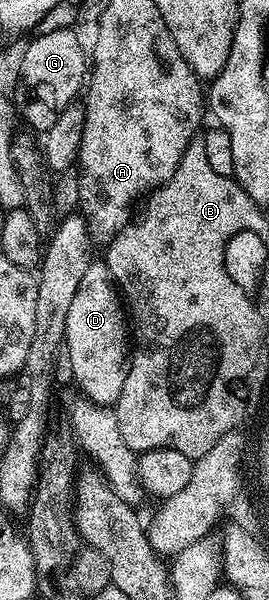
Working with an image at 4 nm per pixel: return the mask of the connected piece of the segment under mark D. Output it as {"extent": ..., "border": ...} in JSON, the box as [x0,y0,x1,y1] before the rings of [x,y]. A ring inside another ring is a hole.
{"extent":[64,263,131,406],"border":[[[92,263],[88,271],[84,271],[84,279],[80,279],[80,287],[76,287],[76,295],[72,295],[72,304],[68,307],[64,353],[70,356],[69,376],[74,376],[75,383],[82,388],[81,394],[90,401],[113,406],[120,399],[120,391],[124,391],[131,352],[128,317],[110,276],[110,268],[105,263]]]}

